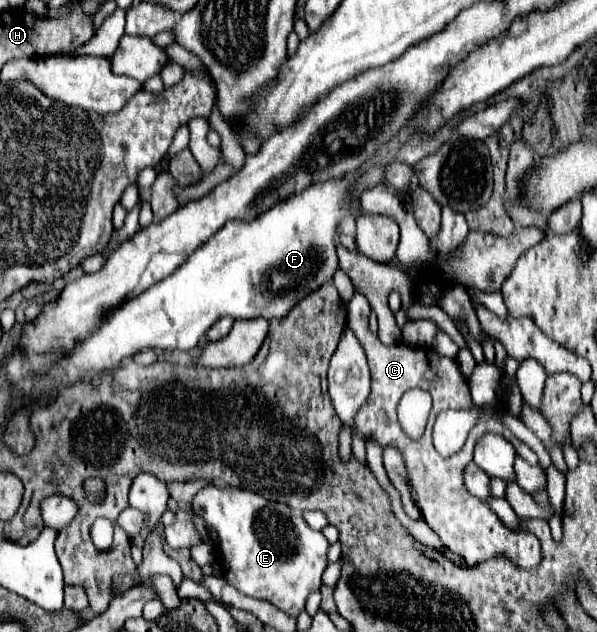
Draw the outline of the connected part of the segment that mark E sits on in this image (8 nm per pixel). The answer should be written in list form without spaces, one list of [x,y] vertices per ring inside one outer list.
[[[206,486],[194,496],[192,508],[198,516],[202,516],[218,530],[218,562],[222,566],[222,572],[226,572],[226,580],[236,590],[250,598],[268,600],[270,604],[292,616],[298,616],[304,610],[308,594],[320,588],[322,572],[328,566],[330,542],[322,532],[312,530],[300,514],[290,510],[290,506],[266,500],[264,496],[248,490],[222,490],[216,486]]]

